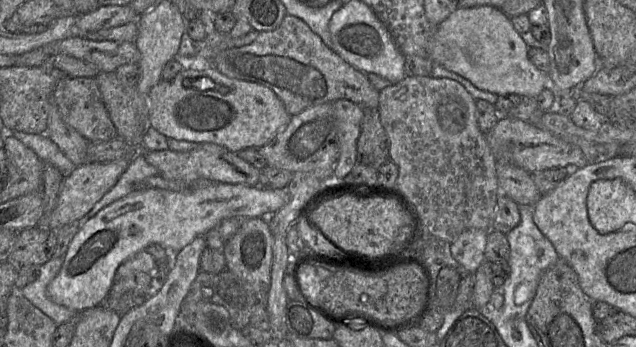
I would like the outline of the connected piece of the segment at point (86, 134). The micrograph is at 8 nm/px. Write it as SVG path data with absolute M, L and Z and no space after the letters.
M62 77L55 86L53 99L64 121L89 142L108 141L117 137L117 130L109 117L96 78Z

